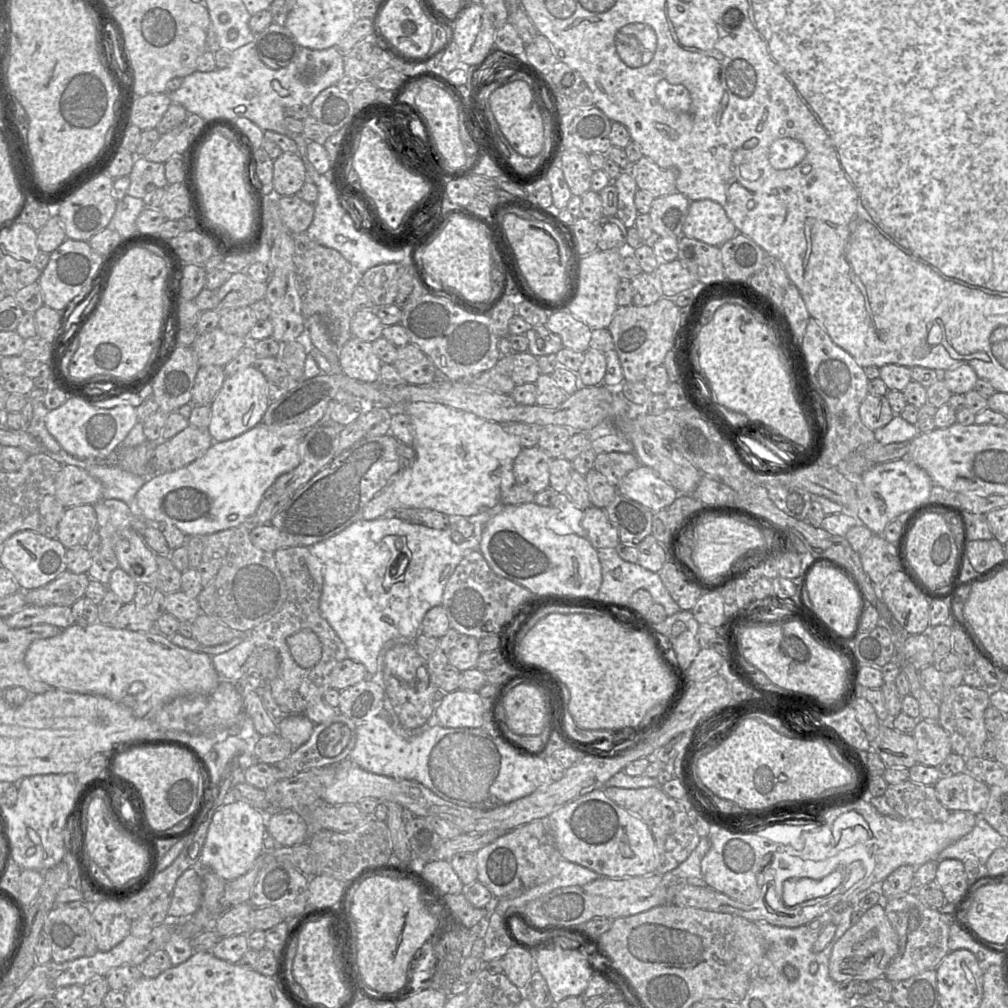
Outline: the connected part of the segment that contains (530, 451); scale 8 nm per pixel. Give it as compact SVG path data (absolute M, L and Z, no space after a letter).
M539 446L522 448L514 461L516 483L539 493L550 486L552 458Z

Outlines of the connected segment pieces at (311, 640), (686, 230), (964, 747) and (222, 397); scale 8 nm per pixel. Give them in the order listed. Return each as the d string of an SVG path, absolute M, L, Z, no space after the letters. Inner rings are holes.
M309 629L299 631L287 638L287 645L294 661L303 668L311 668L318 663L322 647L318 636Z
M710 199L691 201L682 234L720 247L738 233L723 207Z
M965 683L949 689L939 702L938 723L948 733L951 750L964 759L981 757L981 750L990 737L984 723L985 710L990 706L991 692L986 688L975 688Z
M248 366L225 378L210 404L211 421L207 429L215 442L235 438L261 423L269 404L265 376L254 366Z

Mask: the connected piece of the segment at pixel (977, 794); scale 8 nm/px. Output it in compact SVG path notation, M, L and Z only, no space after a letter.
M965 771L941 776L934 788L938 800L950 812L971 812L978 817L981 817L990 797L990 787Z

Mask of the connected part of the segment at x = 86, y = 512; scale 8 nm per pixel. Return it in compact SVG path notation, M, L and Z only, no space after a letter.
M85 504L66 508L57 535L66 549L86 546L96 525L94 506Z

